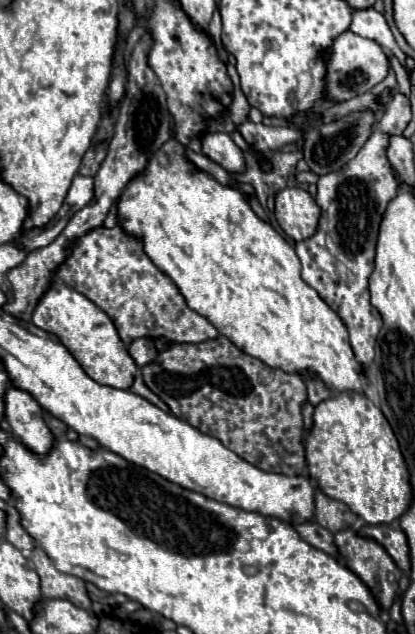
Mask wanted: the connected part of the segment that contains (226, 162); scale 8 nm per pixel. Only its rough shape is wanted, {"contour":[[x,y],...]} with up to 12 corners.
{"contour":[[230,134],[203,135],[203,153],[227,171],[241,173],[243,151]]}

